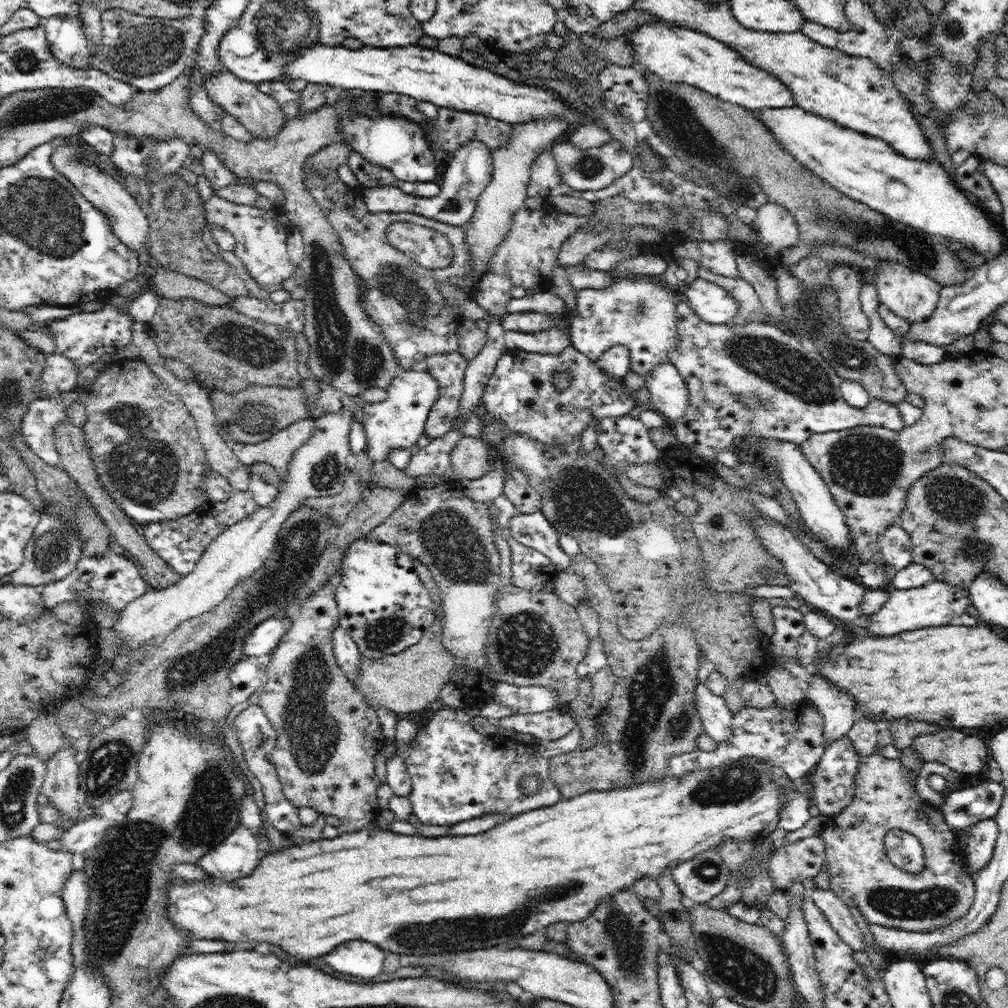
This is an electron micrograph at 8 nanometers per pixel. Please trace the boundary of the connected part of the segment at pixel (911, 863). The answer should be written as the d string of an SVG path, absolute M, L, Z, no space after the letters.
M892 829L885 836L885 852L888 859L900 869L917 875L925 865L923 847L910 832Z

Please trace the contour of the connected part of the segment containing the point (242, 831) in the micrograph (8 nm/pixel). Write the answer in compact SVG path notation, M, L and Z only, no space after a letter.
M238 824L220 846L202 856L196 865L220 880L238 880L250 876L258 866L262 856L258 845L255 834Z

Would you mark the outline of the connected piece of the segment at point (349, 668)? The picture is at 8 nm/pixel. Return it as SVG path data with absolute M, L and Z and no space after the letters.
M339 624L332 632L332 649L336 663L350 678L360 672L360 660L363 656L354 639Z

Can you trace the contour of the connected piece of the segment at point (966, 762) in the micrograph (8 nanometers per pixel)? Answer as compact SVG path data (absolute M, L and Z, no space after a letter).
M938 728L936 733L918 736L911 746L925 762L940 762L950 767L952 771L966 776L984 773L987 758L990 756L988 740L980 740L974 735L966 736L962 729L957 728Z

